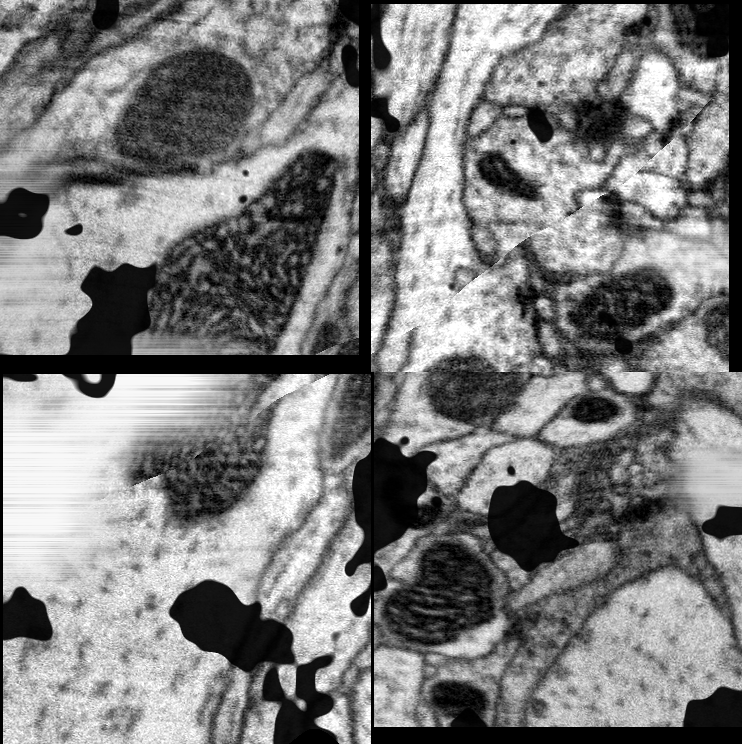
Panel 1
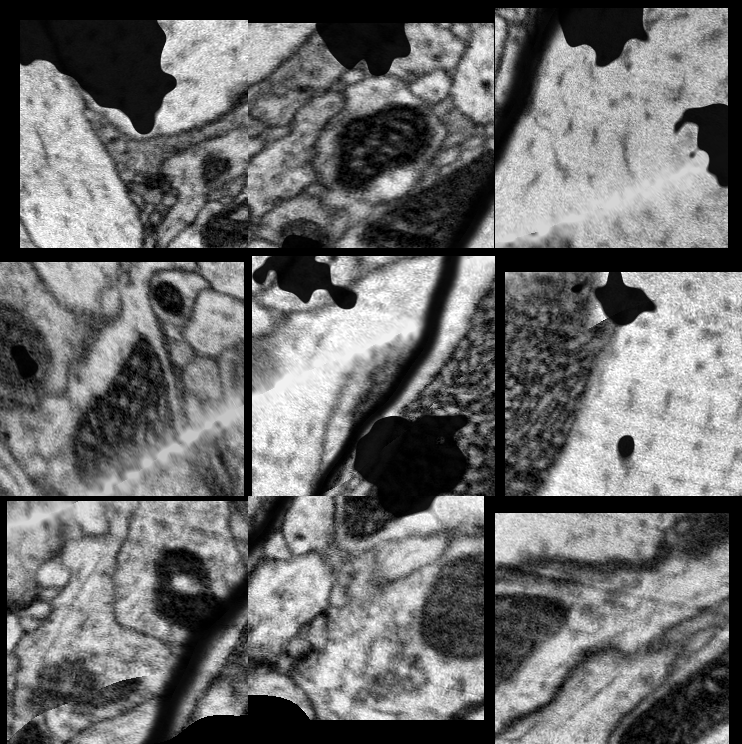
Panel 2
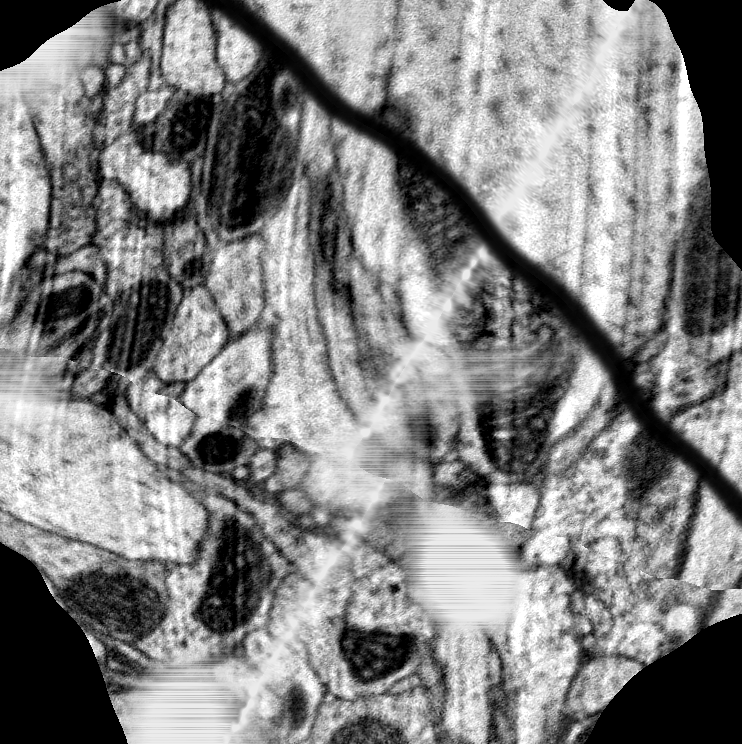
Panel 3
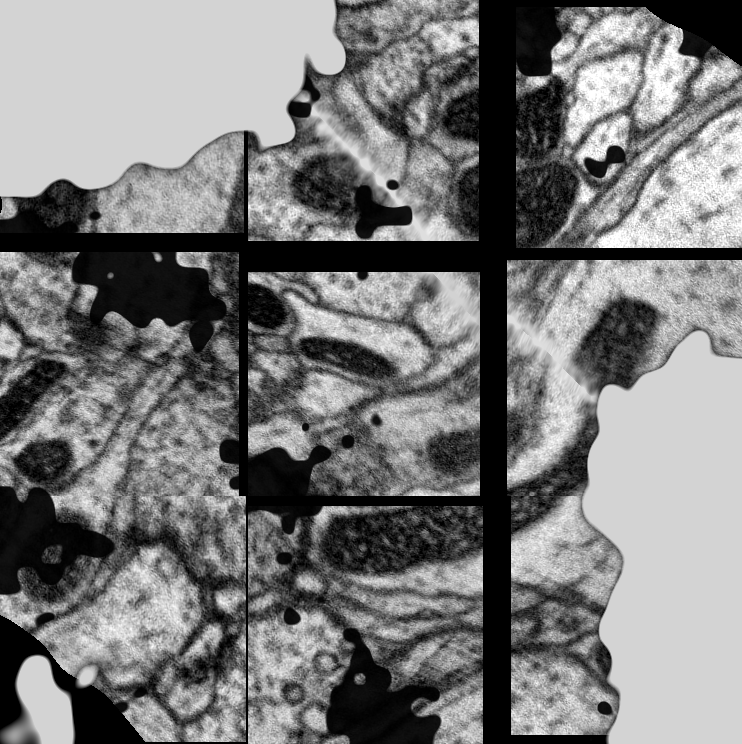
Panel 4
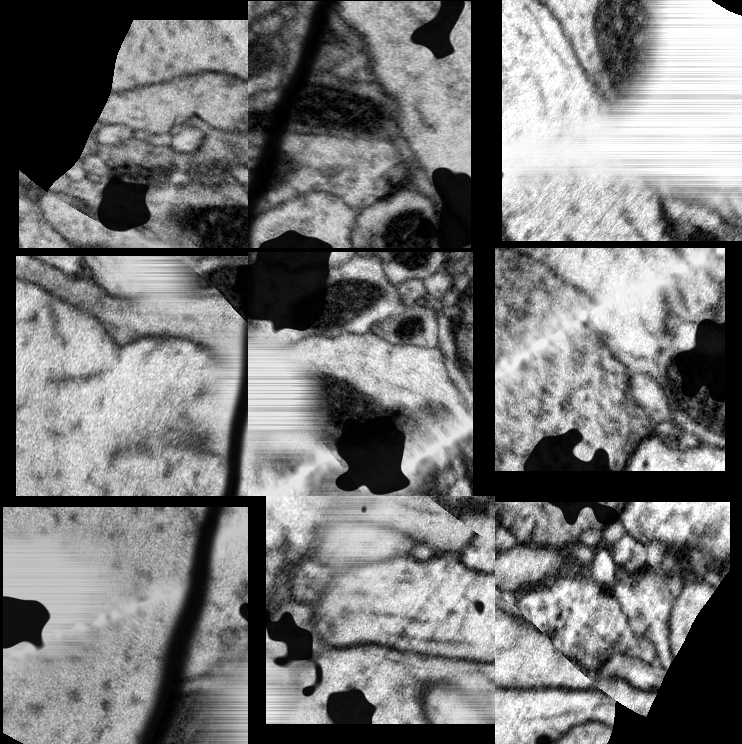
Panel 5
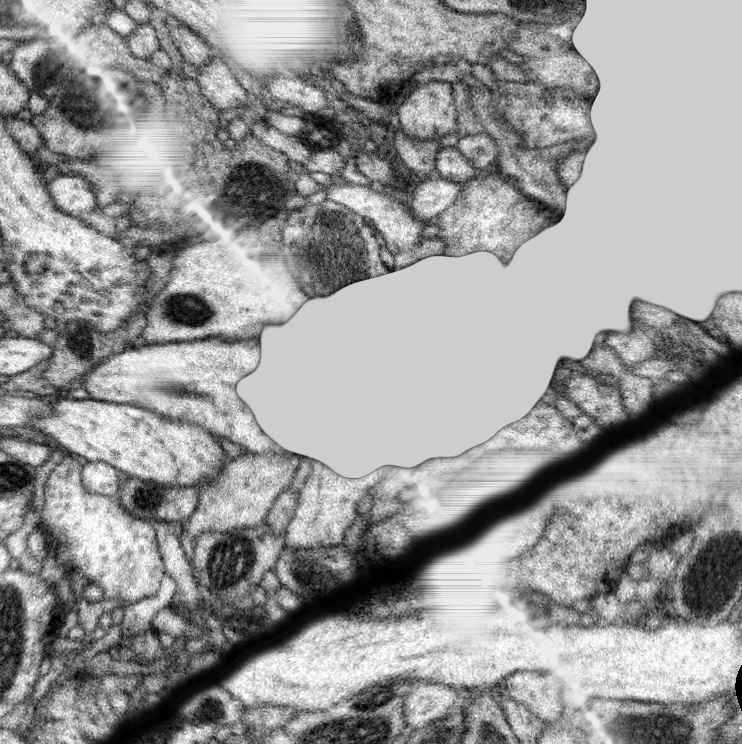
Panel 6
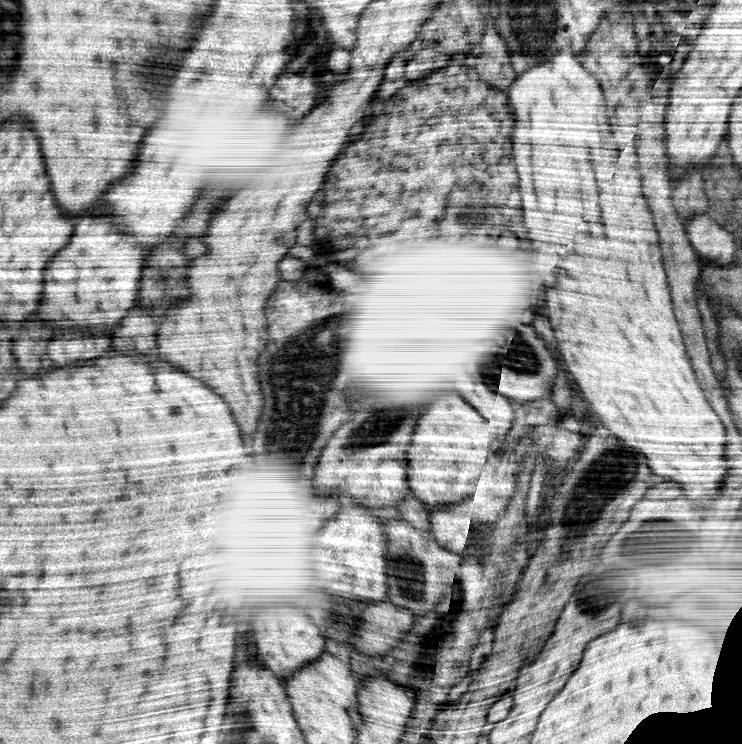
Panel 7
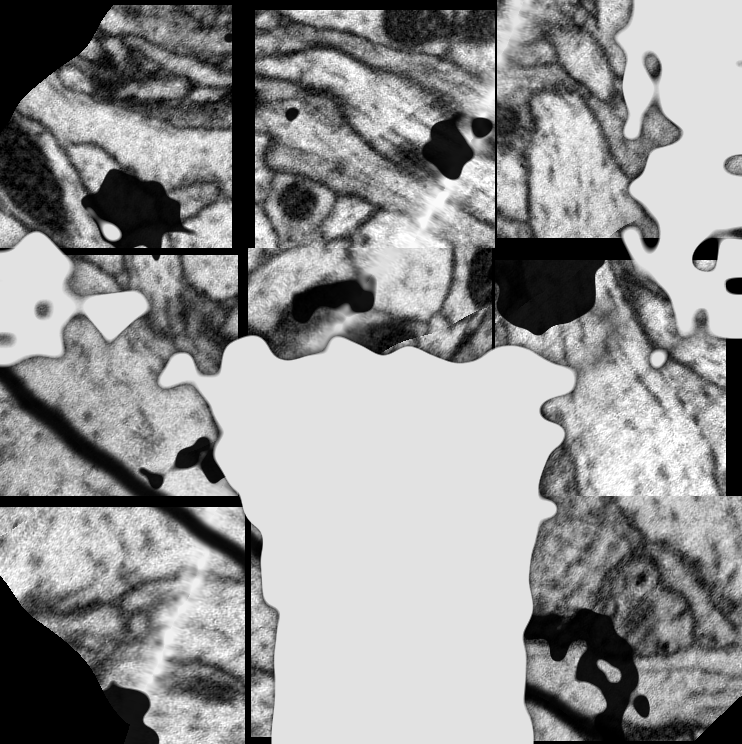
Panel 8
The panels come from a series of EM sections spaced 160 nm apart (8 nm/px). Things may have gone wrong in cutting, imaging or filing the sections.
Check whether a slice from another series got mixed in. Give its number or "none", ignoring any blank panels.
6

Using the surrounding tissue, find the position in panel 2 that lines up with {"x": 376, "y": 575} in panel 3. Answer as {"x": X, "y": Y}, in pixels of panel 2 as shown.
{"x": 219, "y": 545}

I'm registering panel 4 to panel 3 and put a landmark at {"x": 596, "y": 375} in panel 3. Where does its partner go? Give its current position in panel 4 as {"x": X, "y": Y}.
{"x": 431, "y": 596}

